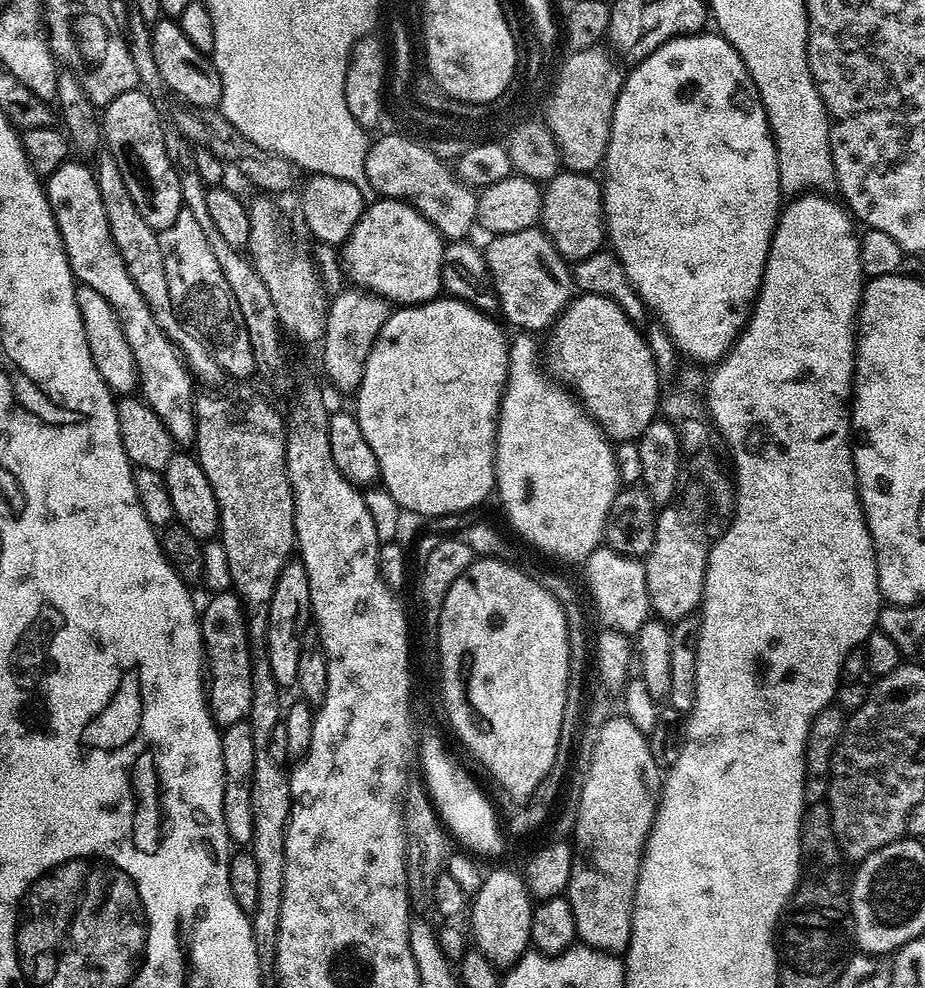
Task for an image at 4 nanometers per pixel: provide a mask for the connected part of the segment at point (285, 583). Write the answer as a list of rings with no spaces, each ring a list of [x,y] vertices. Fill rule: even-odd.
[[[289,562],[278,574],[278,582],[274,586],[274,598],[270,598],[270,618],[268,619],[268,649],[270,650],[270,667],[274,670],[274,678],[279,682],[281,689],[288,690],[296,684],[298,678],[299,654],[304,643],[304,631],[310,628],[312,620],[312,607],[310,606],[310,582],[299,562]]]

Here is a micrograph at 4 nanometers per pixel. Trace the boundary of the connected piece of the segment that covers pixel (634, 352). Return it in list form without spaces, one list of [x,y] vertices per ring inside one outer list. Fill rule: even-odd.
[[[580,294],[569,300],[567,308],[556,317],[547,336],[547,371],[563,387],[574,393],[609,440],[639,440],[642,430],[646,430],[646,426],[657,419],[662,395],[662,377],[656,372],[655,360],[645,340],[645,333],[628,321],[626,314],[622,314],[622,310],[609,296]]]

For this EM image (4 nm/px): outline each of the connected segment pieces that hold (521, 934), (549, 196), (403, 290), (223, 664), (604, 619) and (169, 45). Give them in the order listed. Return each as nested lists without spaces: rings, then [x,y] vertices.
[[[500,868],[497,872],[488,872],[485,875],[484,881],[482,882],[482,886],[476,891],[476,895],[471,897],[470,900],[470,912],[472,908],[472,932],[470,928],[470,936],[474,941],[475,947],[482,954],[486,954],[486,958],[490,963],[495,964],[497,969],[507,970],[512,967],[513,964],[516,963],[517,960],[520,959],[521,956],[524,955],[525,952],[529,951],[530,941],[532,939],[532,935],[530,934],[530,922],[532,921],[532,909],[534,907],[534,901],[531,896],[528,894],[528,888],[524,884],[523,875],[519,871],[511,872],[508,868]]]
[[[557,172],[542,188],[539,227],[548,235],[558,254],[569,262],[601,251],[603,244],[600,243],[606,240],[604,189],[601,181],[586,172]]]
[[[376,198],[339,249],[345,277],[355,287],[373,292],[396,306],[424,304],[441,295],[440,275],[445,241],[418,209],[403,200]]]
[[[235,591],[209,595],[200,617],[200,643],[206,657],[206,699],[212,718],[221,729],[247,720],[250,714],[252,690],[252,659],[248,649],[248,627],[244,621],[244,606]]]
[[[601,546],[588,555],[588,588],[596,603],[596,612],[605,629],[625,634],[639,632],[641,626],[650,619],[650,605],[646,590],[646,570],[639,559],[620,556],[613,548]]]
[[[161,18],[151,25],[151,40],[158,73],[164,79],[164,87],[170,93],[177,92],[185,105],[216,106],[222,98],[222,78],[209,53],[198,50],[190,38],[186,38],[182,26],[175,19]]]

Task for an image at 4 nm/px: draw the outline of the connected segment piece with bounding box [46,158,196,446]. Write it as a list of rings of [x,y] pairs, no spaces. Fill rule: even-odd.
[[[69,158],[54,170],[46,180],[48,201],[64,243],[64,253],[72,267],[72,275],[80,284],[98,290],[114,310],[118,322],[124,327],[124,337],[134,354],[139,395],[162,418],[162,426],[180,446],[188,446],[196,438],[196,409],[194,407],[194,381],[188,373],[180,351],[162,334],[158,322],[150,315],[138,286],[130,274],[126,274],[126,262],[110,238],[110,226],[106,222],[106,209],[102,206],[102,194],[98,194],[95,171],[79,159]],[[188,444],[188,445],[184,445]]]

